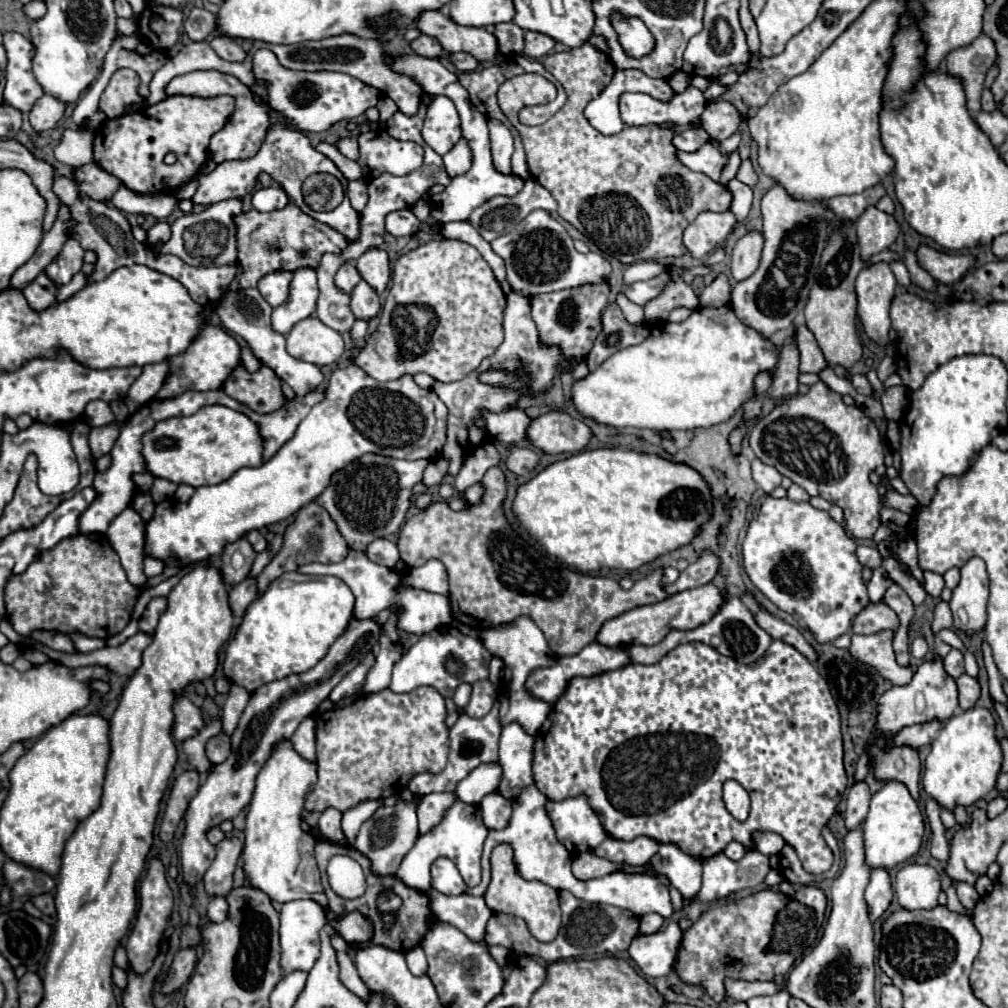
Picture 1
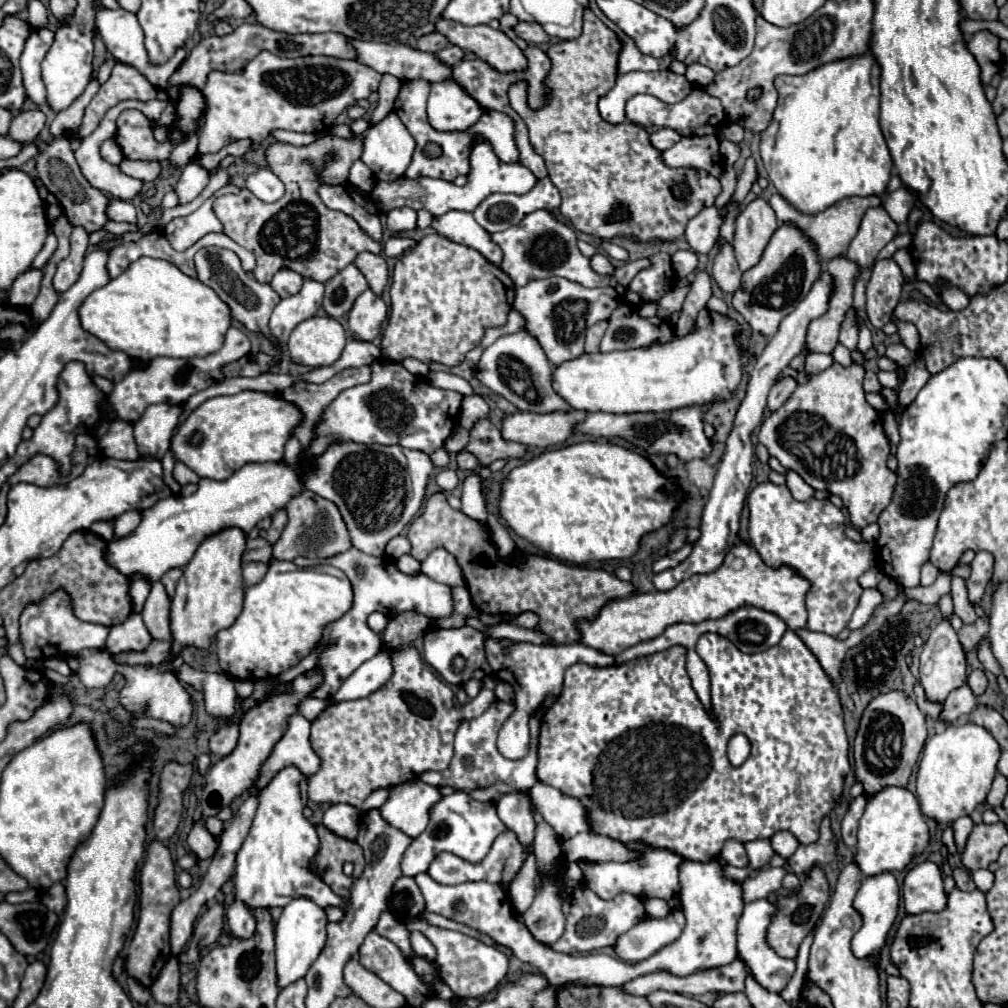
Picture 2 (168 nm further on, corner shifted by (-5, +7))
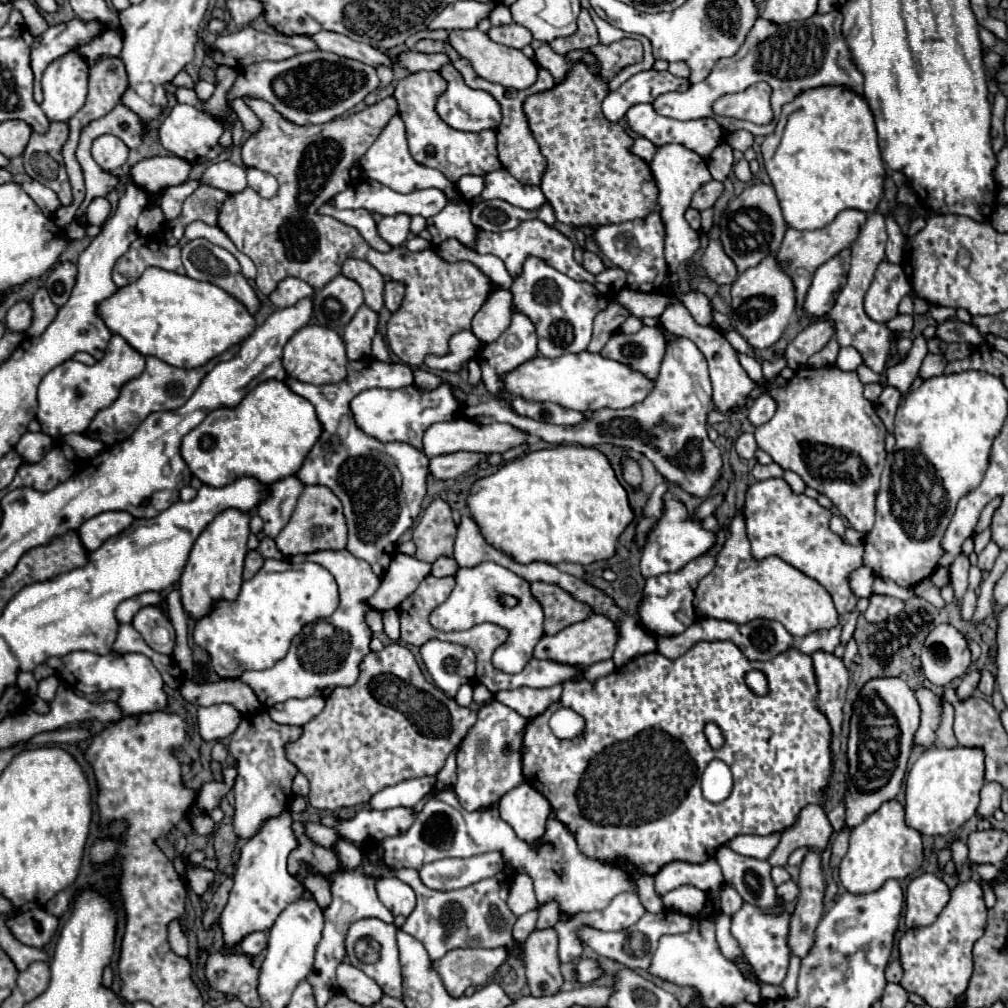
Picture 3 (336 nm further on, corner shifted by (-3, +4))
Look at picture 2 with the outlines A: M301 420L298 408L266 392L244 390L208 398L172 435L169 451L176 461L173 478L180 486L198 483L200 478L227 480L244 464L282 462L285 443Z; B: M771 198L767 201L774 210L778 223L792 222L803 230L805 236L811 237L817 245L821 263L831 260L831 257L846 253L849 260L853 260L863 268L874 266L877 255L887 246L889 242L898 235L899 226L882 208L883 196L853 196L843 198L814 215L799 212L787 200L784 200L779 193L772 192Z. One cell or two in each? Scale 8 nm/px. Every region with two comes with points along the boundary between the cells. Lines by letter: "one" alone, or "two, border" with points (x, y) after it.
A: two, border (176, 461), (182, 461), (200, 477)
B: two, border (881, 206), (872, 206), (864, 213), (858, 230), (848, 244), (846, 252)

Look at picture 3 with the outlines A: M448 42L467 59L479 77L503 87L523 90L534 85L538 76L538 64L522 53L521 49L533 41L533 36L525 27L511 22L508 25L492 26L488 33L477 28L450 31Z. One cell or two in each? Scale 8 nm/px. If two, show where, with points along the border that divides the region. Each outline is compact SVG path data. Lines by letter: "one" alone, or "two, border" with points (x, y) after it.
A: two, border (488, 33), (488, 36), (493, 41), (520, 50)

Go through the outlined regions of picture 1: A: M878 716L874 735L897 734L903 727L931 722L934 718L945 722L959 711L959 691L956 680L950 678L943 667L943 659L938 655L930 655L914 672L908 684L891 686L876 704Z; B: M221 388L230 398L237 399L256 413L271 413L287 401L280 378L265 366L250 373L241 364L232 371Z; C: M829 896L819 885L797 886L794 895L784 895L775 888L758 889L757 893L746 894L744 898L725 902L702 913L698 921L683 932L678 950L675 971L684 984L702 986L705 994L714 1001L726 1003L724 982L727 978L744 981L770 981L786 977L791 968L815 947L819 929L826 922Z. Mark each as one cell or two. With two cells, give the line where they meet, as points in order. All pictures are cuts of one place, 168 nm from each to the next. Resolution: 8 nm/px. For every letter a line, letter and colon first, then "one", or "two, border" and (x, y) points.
A: one
B: one
C: one

